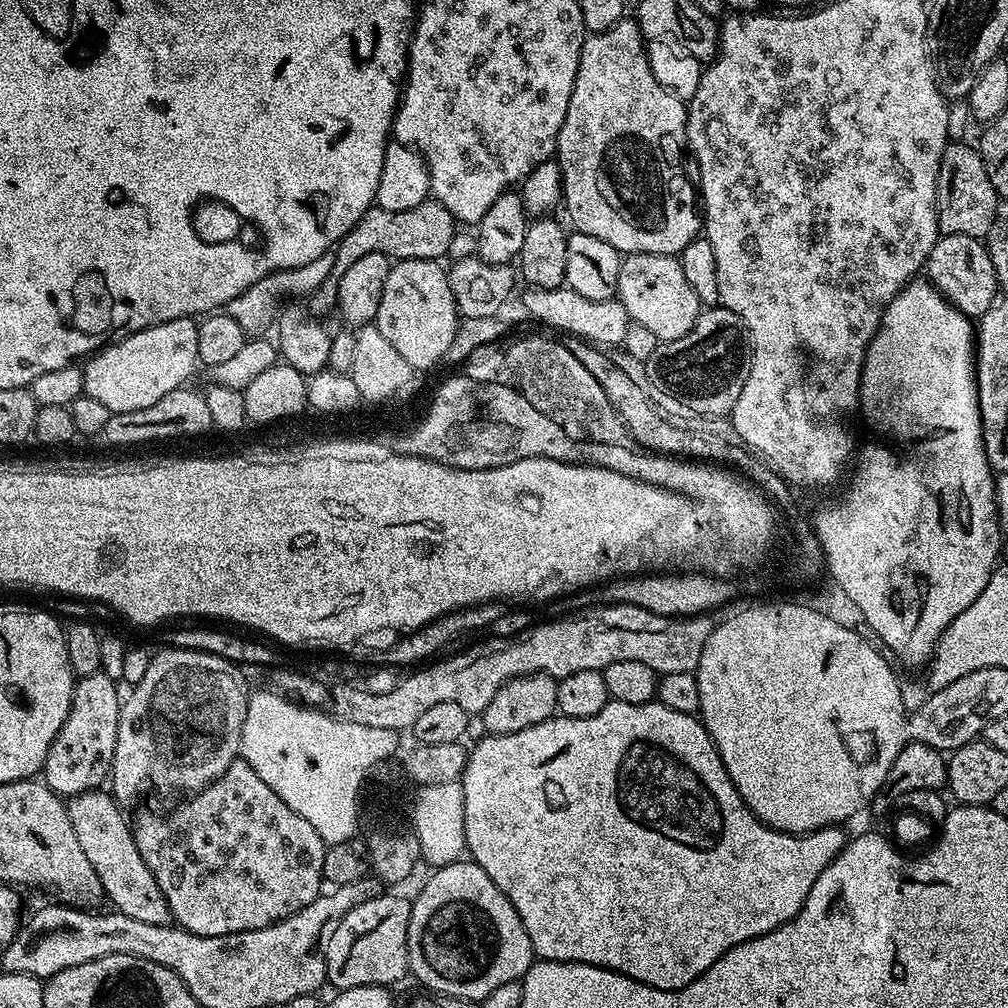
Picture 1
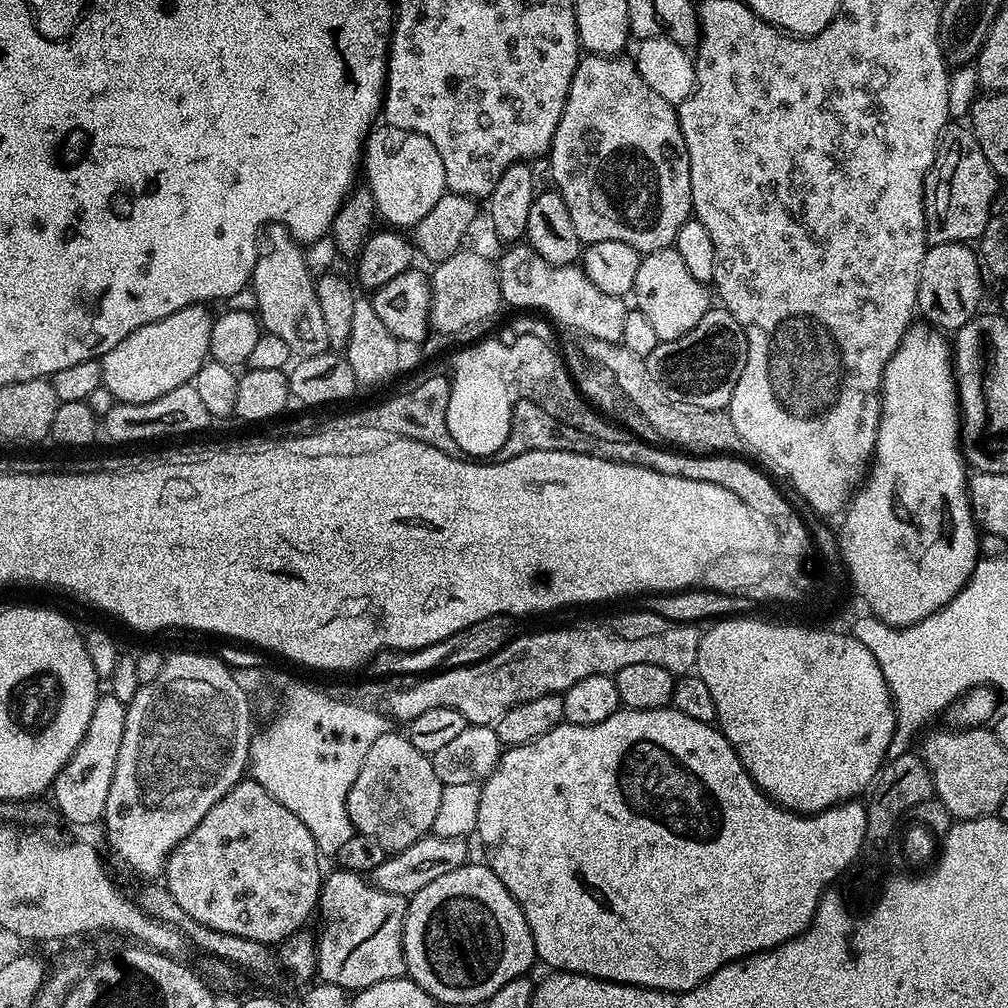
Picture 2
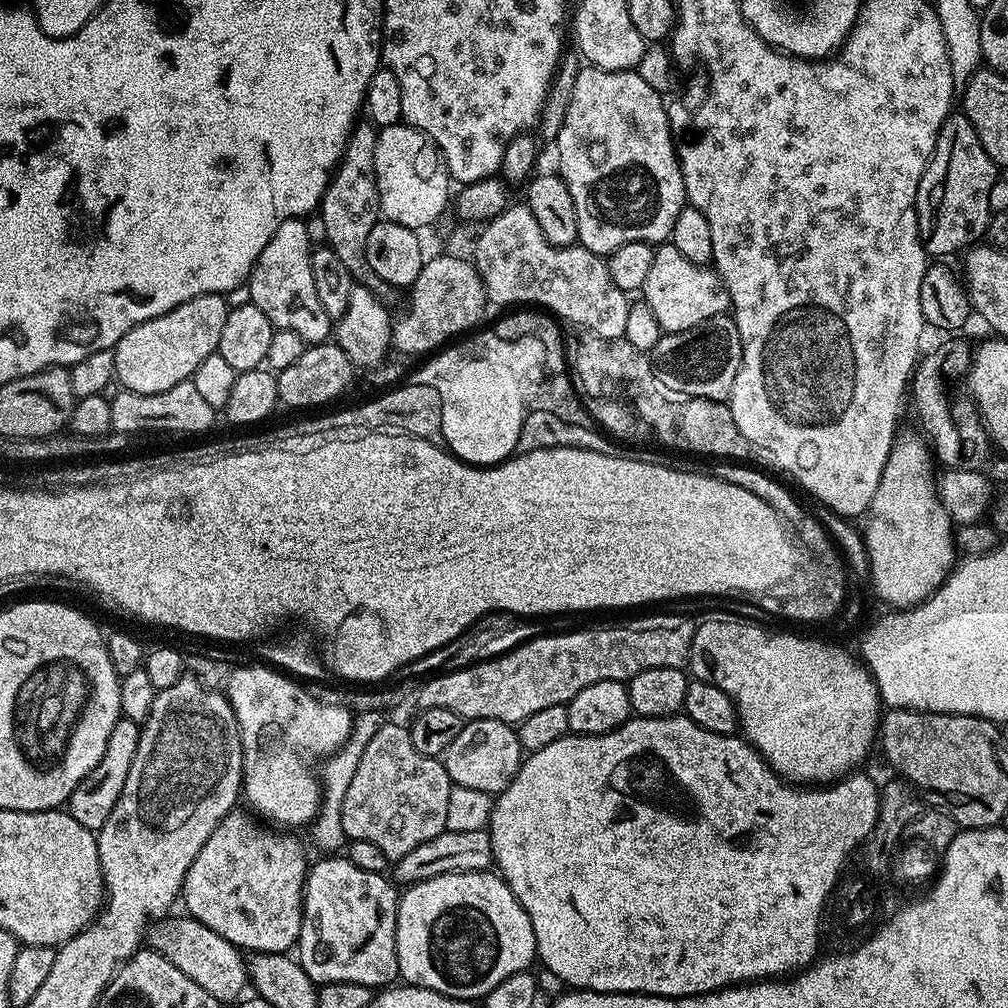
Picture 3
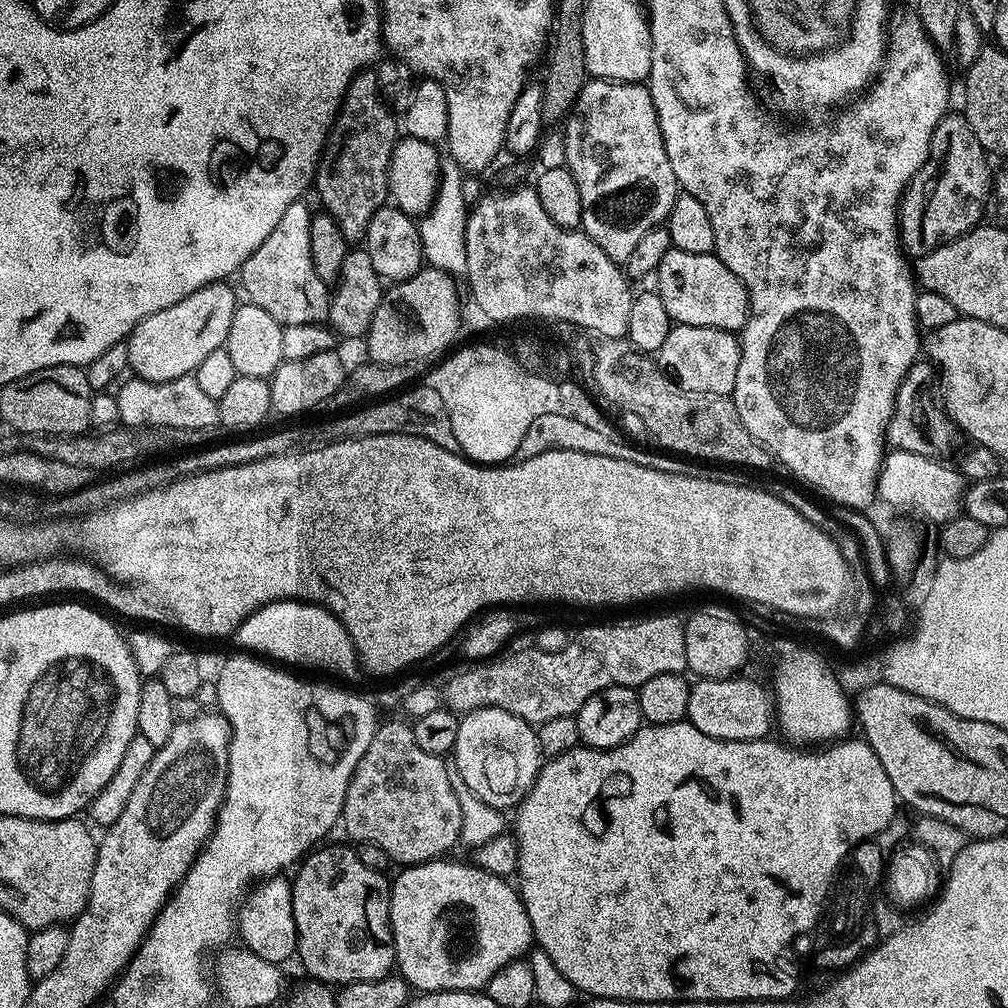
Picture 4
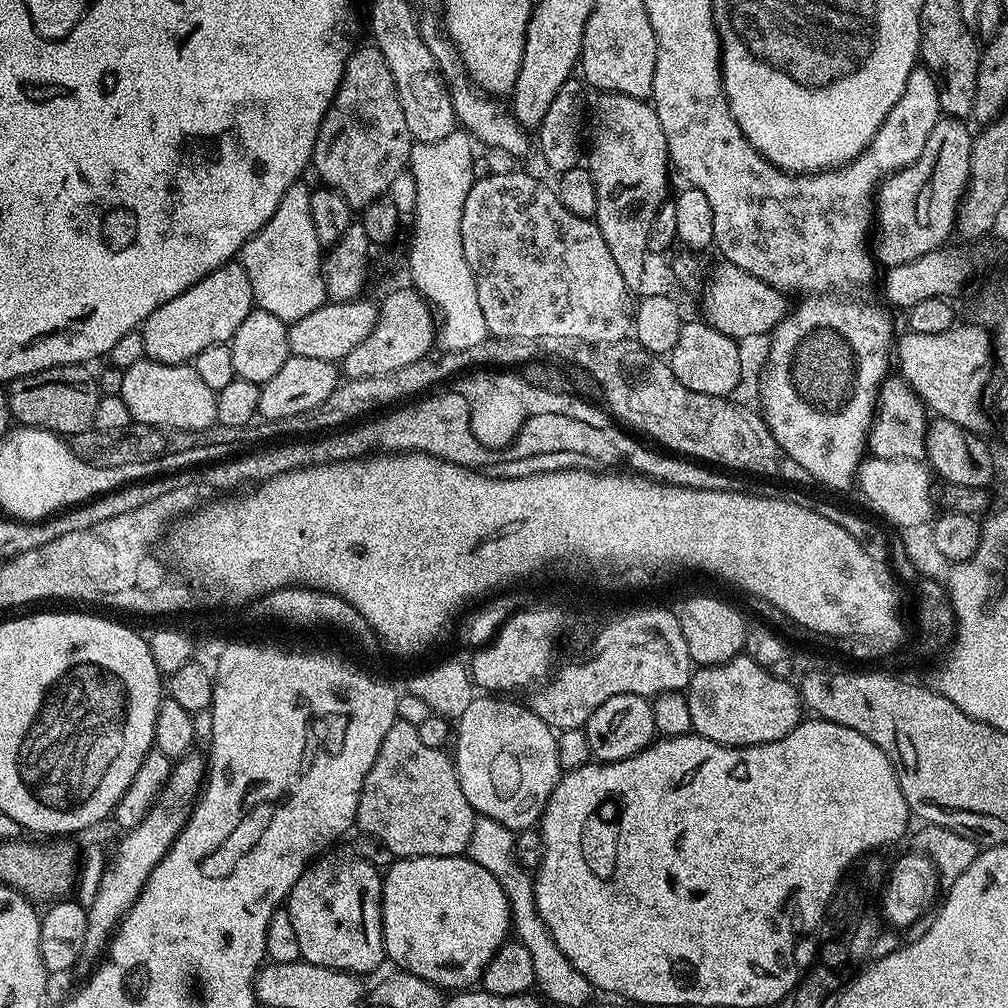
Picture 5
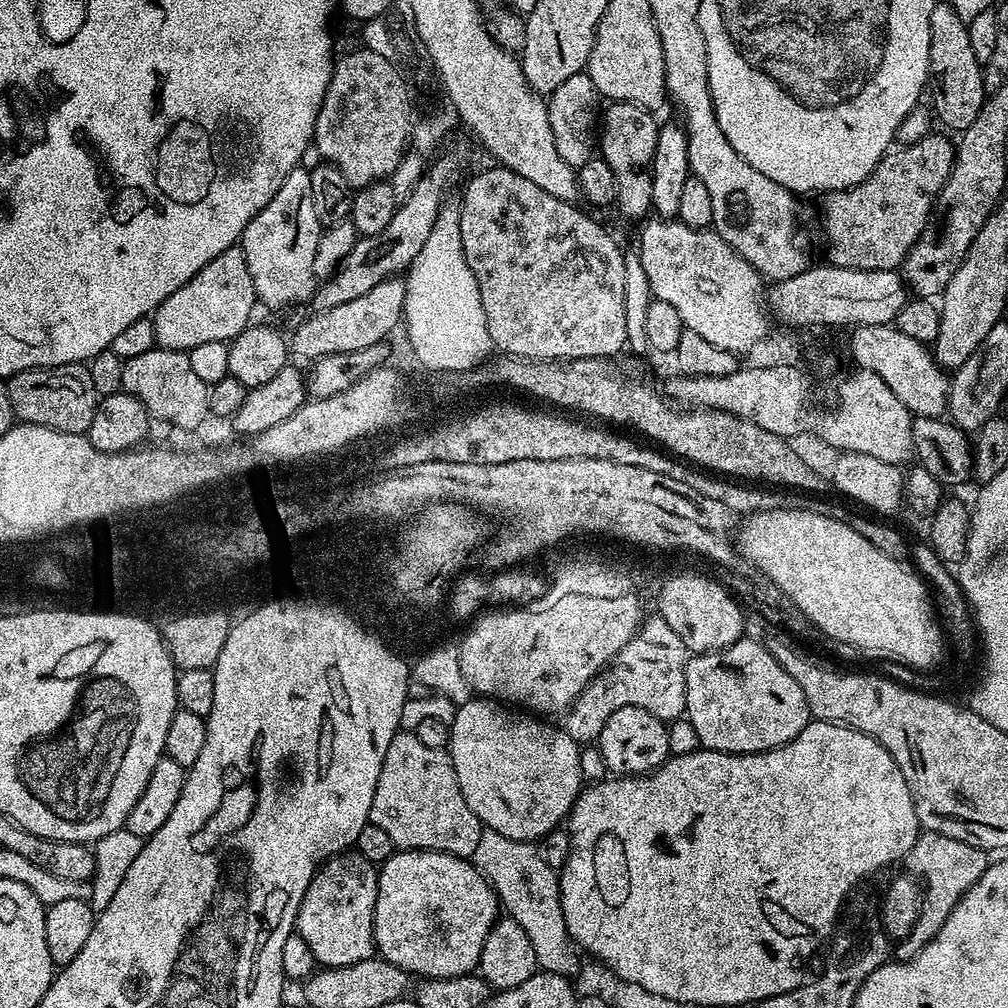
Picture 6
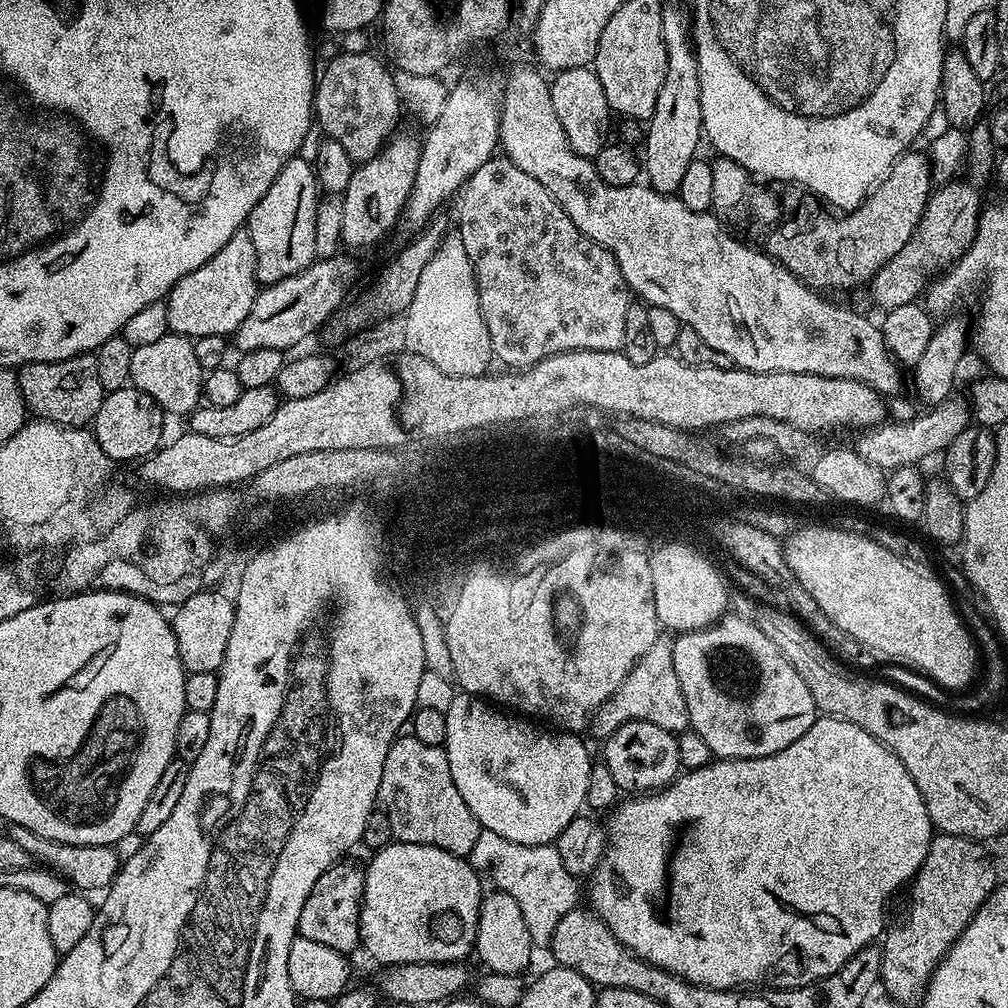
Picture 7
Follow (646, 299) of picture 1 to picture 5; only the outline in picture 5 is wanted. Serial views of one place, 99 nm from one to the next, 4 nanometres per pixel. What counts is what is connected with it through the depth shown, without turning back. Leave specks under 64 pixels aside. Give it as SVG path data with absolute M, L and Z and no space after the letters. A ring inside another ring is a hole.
M720 262L713 270L708 285L706 284L707 280L703 285L703 319L737 342L745 342L744 340L750 339L751 336L767 337L790 311L790 300L785 293L754 278L754 274L746 274L746 270L727 262Z

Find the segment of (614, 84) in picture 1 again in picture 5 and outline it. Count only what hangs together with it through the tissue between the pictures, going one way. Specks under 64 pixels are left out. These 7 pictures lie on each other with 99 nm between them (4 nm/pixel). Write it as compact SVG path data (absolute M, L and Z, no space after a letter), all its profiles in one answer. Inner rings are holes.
M617 92L601 95L599 99L596 117L593 120L591 117L590 120L592 141L589 144L587 141L586 144L586 167L596 191L594 219L598 230L602 230L602 238L606 238L606 246L610 246L610 254L622 274L622 282L626 282L629 290L636 290L644 284L644 263L650 259L648 239L654 214L658 214L658 210L666 203L667 196L664 195L668 192L668 172L670 173L666 134L662 134L662 122L658 122L656 109L648 100L630 98Z

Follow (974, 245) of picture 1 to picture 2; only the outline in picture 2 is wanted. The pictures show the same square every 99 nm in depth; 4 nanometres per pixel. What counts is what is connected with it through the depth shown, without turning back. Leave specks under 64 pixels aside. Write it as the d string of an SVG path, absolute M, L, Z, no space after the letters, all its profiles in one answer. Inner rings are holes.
M934 244L922 258L922 274L918 278L916 306L919 315L925 316L929 325L937 329L955 330L966 326L981 311L980 295L984 292L984 280L980 277L982 264L968 244Z

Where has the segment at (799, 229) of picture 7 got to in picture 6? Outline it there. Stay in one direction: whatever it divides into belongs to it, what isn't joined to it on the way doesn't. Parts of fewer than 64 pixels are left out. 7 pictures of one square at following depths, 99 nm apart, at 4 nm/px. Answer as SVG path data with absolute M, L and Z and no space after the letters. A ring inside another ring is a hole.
M929 134L918 142L898 148L885 152L878 166L861 184L842 192L829 192L823 197L824 240L828 243L827 263L837 264L839 268L862 270L899 269L914 242L918 242L920 235L929 227L934 216L936 197L948 181L948 175L952 173L952 163L956 161L953 141L948 141L944 136Z

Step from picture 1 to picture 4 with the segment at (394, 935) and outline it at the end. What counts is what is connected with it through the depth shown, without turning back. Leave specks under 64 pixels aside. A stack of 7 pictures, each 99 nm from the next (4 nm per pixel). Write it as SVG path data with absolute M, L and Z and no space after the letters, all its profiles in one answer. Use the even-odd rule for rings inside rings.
M332 844L329 848L320 846L309 852L299 861L295 869L296 880L291 881L298 960L304 963L308 971L305 973L309 977L323 980L332 986L352 984L356 980L377 980L389 975L396 962L390 922L389 877L385 873L370 870L370 866L362 862L359 851L344 844Z

